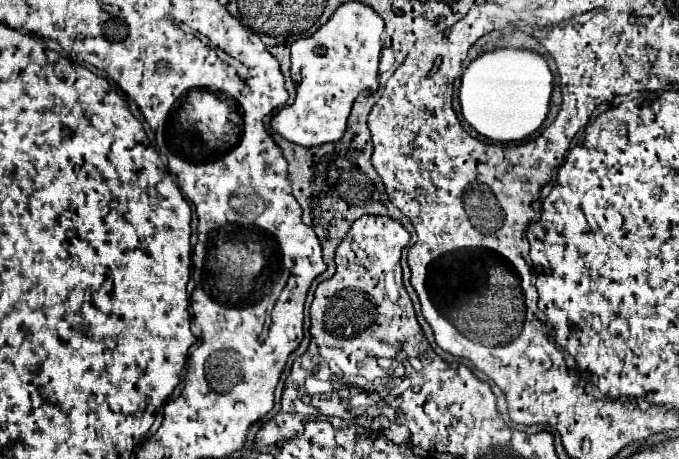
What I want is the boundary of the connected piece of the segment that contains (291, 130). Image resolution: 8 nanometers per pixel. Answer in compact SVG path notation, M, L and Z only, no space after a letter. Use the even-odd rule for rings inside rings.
M344 3L336 9L330 21L312 37L292 43L292 81L296 83L296 101L278 111L272 119L272 129L284 139L316 147L338 141L346 131L346 119L352 103L360 93L378 89L378 59L382 51L384 21L374 9L364 3Z

